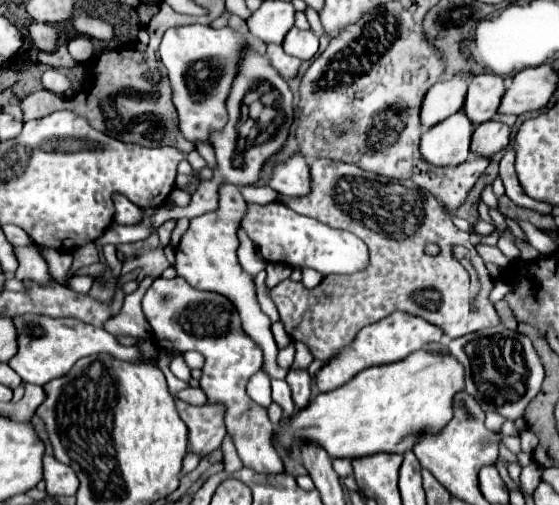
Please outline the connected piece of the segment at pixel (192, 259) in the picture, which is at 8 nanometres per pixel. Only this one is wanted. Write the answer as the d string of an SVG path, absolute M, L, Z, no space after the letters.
M222 183L219 186L218 208L211 213L193 217L189 229L183 233L181 243L175 249L175 255L177 255L175 269L177 269L179 277L183 277L195 289L215 291L215 293L225 295L229 301L233 301L235 309L241 315L243 329L263 349L265 371L273 379L285 379L289 370L277 365L277 351L279 349L277 349L277 345L273 341L273 335L271 335L271 321L259 309L253 277L249 273L245 273L243 267L237 261L237 247L239 247L237 229L239 229L239 223L241 223L241 217L245 215L245 211L247 211L247 205L239 188L233 184Z

